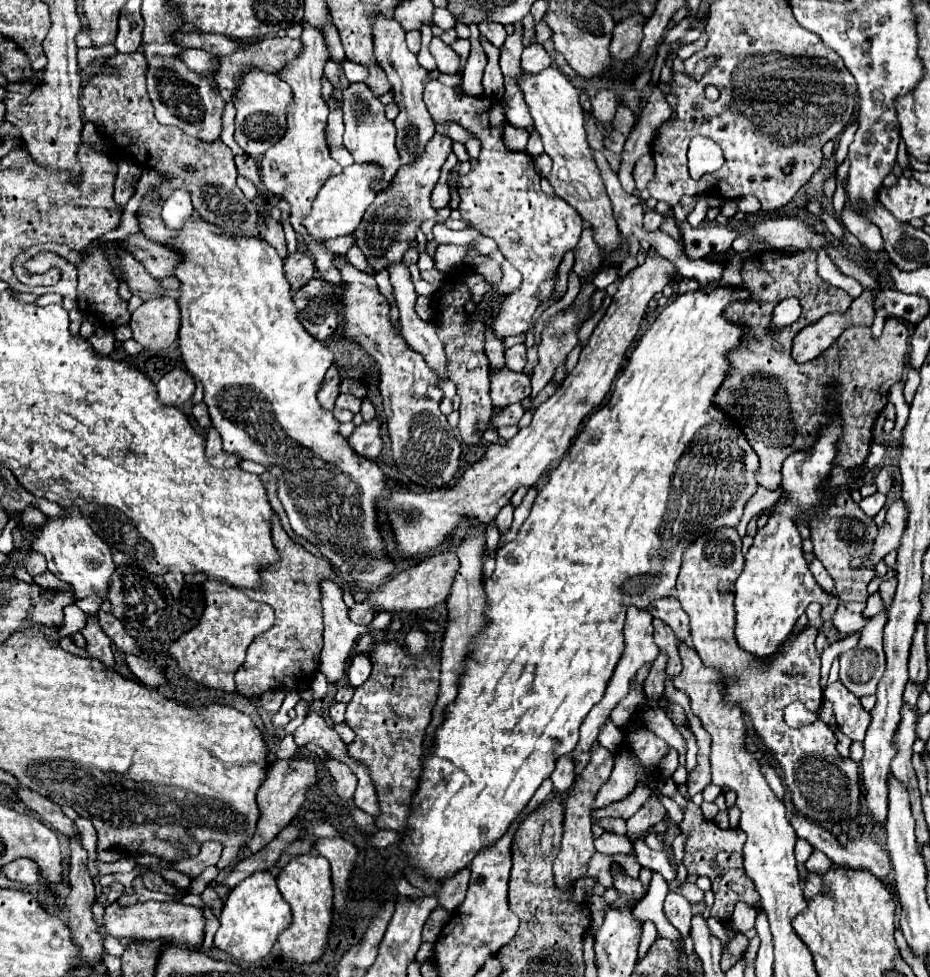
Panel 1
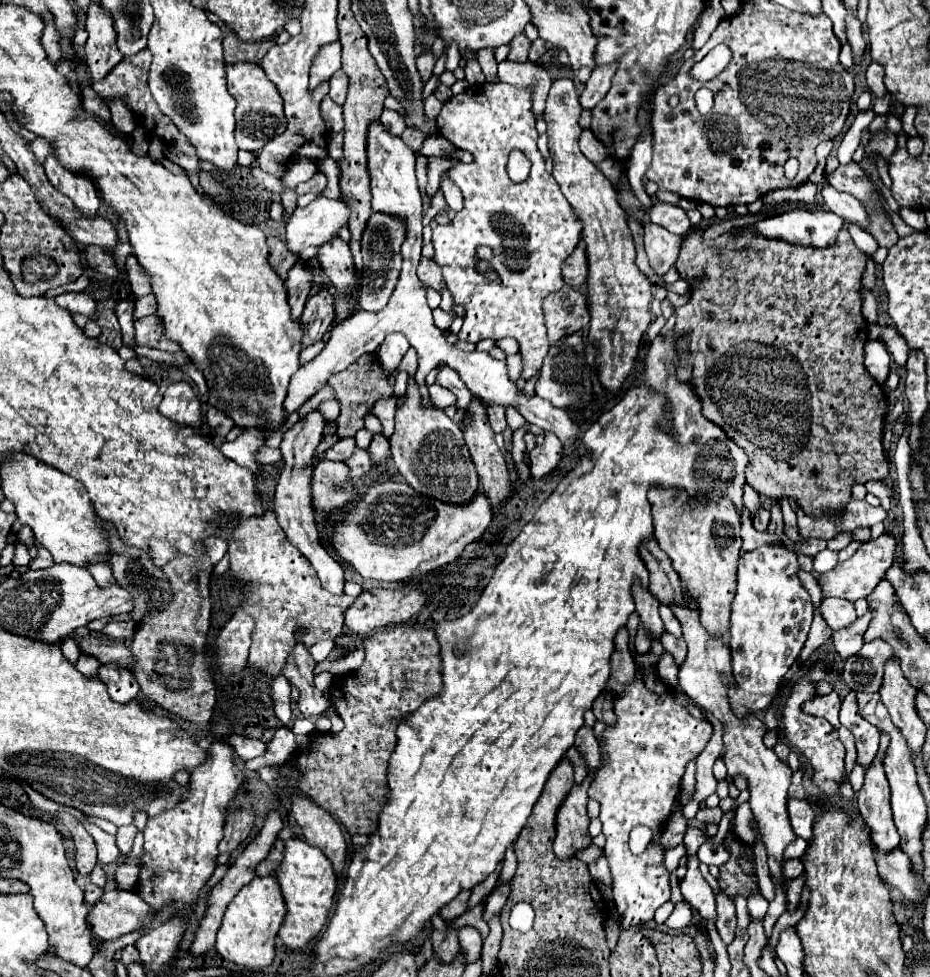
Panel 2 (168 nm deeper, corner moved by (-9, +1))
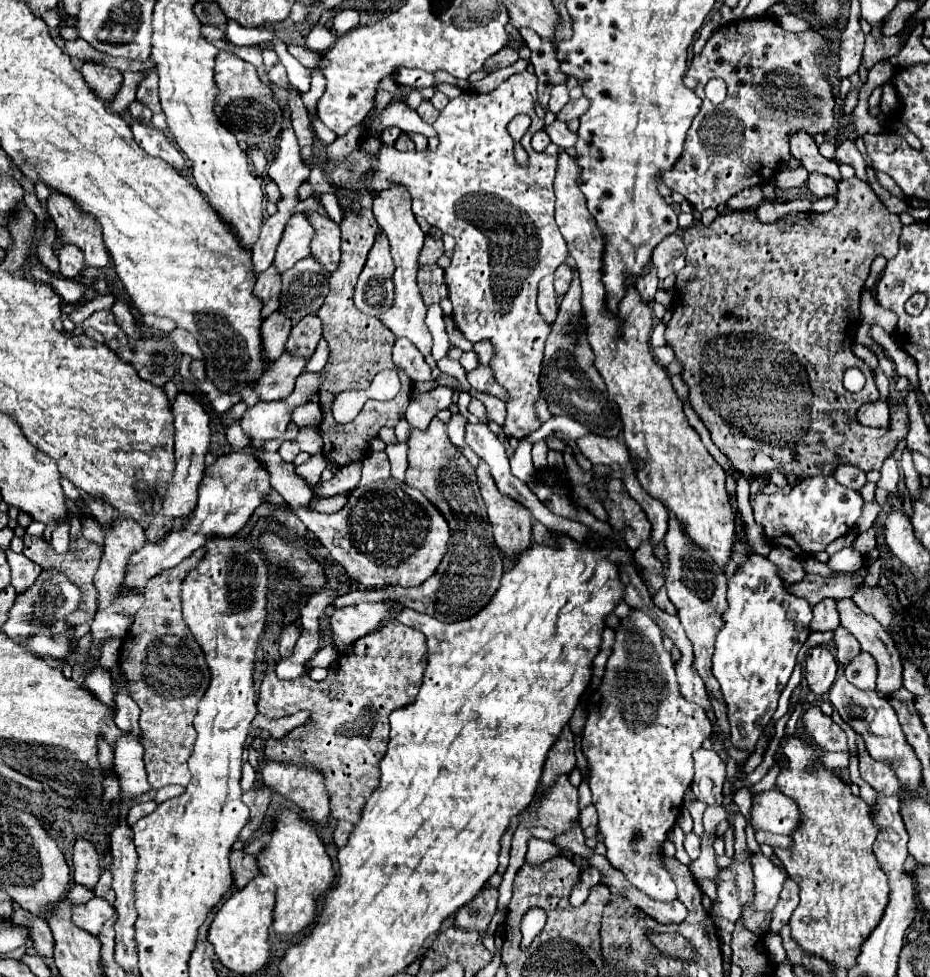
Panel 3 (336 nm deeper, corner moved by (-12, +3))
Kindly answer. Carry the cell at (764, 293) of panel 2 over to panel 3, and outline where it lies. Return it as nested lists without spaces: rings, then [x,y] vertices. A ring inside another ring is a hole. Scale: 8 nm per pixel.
[[[857,177],[853,179],[843,179],[839,181],[839,193],[837,193],[837,205],[827,211],[827,213],[791,213],[775,223],[763,225],[755,219],[755,211],[733,211],[733,213],[721,213],[717,215],[717,219],[705,227],[701,221],[697,221],[695,225],[691,225],[689,229],[685,229],[683,233],[683,241],[687,245],[687,265],[677,273],[677,281],[675,281],[675,299],[673,299],[673,317],[667,323],[667,331],[665,331],[665,339],[667,343],[673,347],[675,357],[681,361],[683,371],[681,371],[681,379],[687,383],[689,387],[689,401],[693,411],[701,417],[701,421],[705,423],[705,427],[711,433],[713,443],[733,461],[733,465],[747,477],[767,477],[771,471],[781,471],[783,475],[797,475],[797,477],[815,477],[821,473],[829,473],[833,475],[835,469],[839,465],[853,465],[859,467],[861,471],[871,471],[871,469],[881,469],[883,461],[889,457],[889,453],[895,451],[897,440],[905,440],[909,428],[909,416],[907,406],[901,407],[897,403],[893,403],[890,397],[887,398],[889,403],[891,423],[887,429],[879,429],[879,427],[865,427],[857,421],[857,411],[859,407],[873,403],[879,399],[879,391],[875,387],[875,377],[873,371],[853,353],[853,343],[857,337],[857,329],[861,325],[861,313],[859,313],[859,305],[861,305],[861,291],[863,285],[869,277],[869,269],[871,263],[877,255],[883,255],[887,259],[891,259],[897,251],[899,251],[899,233],[901,233],[901,221],[899,215],[889,213],[885,209],[885,205],[879,201],[879,197],[875,195],[875,191],[869,187],[867,181],[861,181]],[[849,367],[859,367],[867,379],[865,387],[859,393],[851,393],[843,387],[843,373]]]

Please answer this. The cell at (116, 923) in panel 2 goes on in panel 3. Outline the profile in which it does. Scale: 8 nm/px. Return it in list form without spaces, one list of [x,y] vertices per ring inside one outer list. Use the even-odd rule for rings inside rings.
[[[93,897],[89,903],[77,905],[73,909],[73,923],[97,937],[103,923],[115,919],[115,915],[115,907],[109,901],[105,901],[103,897]]]

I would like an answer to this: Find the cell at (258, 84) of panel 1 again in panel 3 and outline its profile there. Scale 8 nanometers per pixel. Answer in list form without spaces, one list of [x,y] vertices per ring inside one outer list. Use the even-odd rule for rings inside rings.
[[[221,51],[215,59],[215,83],[219,87],[219,97],[215,103],[215,111],[221,117],[223,125],[237,137],[237,141],[255,145],[271,145],[277,133],[281,131],[283,113],[273,99],[273,91],[259,79],[257,69],[237,57],[235,53]]]

